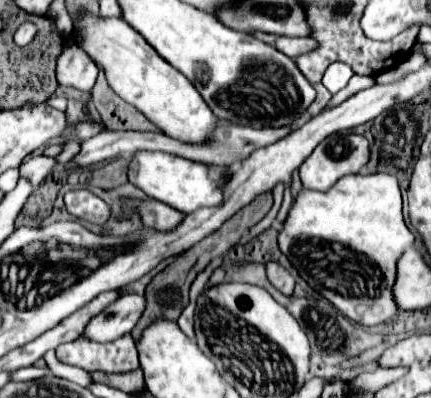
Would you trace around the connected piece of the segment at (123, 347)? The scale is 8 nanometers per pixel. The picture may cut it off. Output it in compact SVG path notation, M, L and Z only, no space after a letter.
M130 334L116 338L108 344L96 344L92 340L78 338L56 348L56 356L62 364L72 364L88 372L100 370L106 374L122 374L140 368L138 352Z

